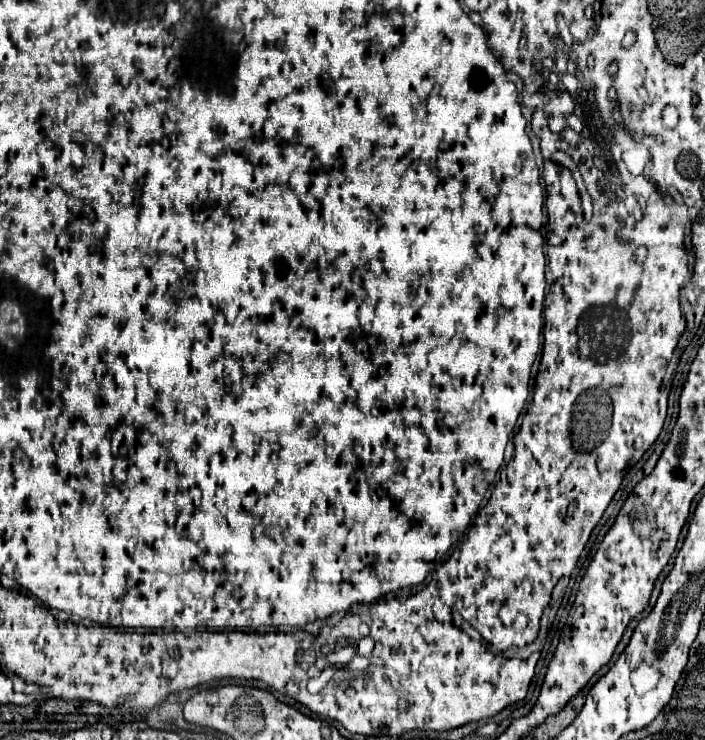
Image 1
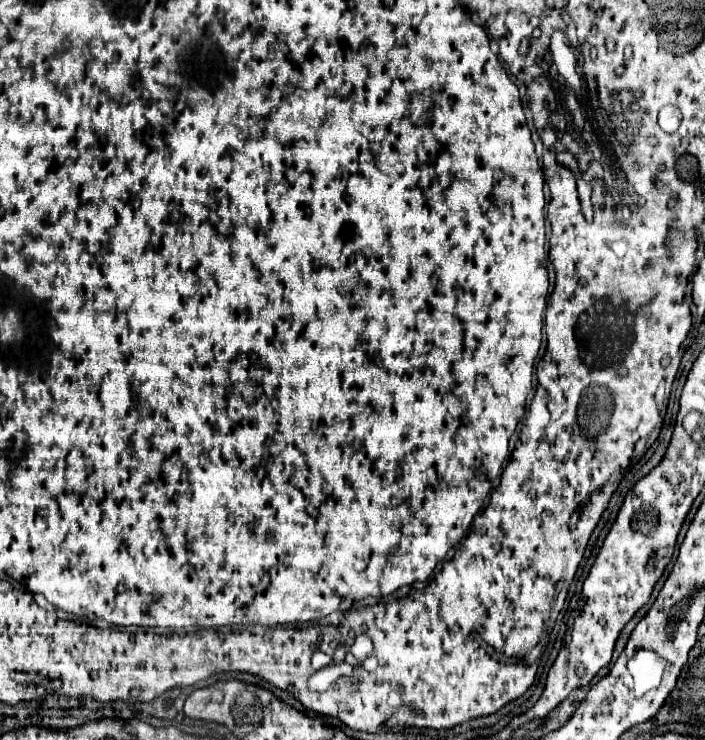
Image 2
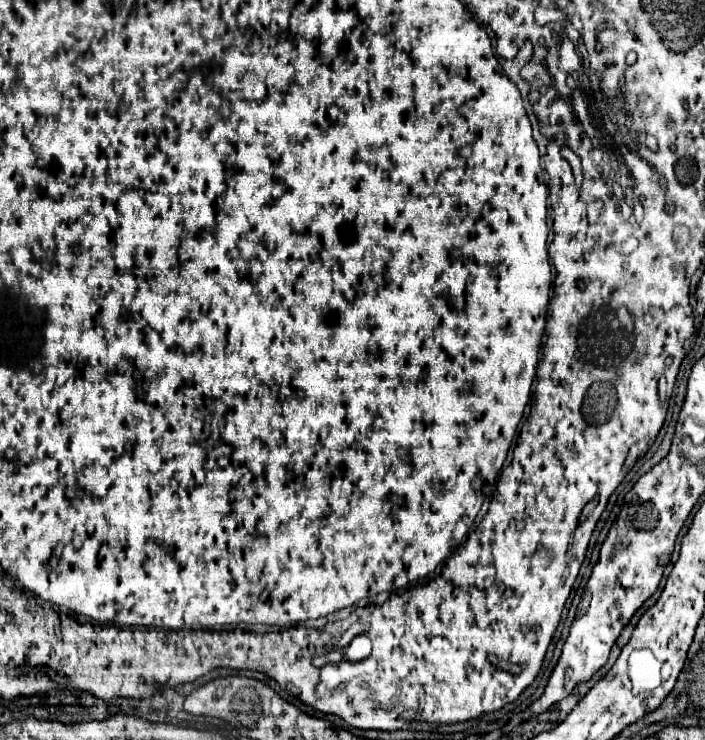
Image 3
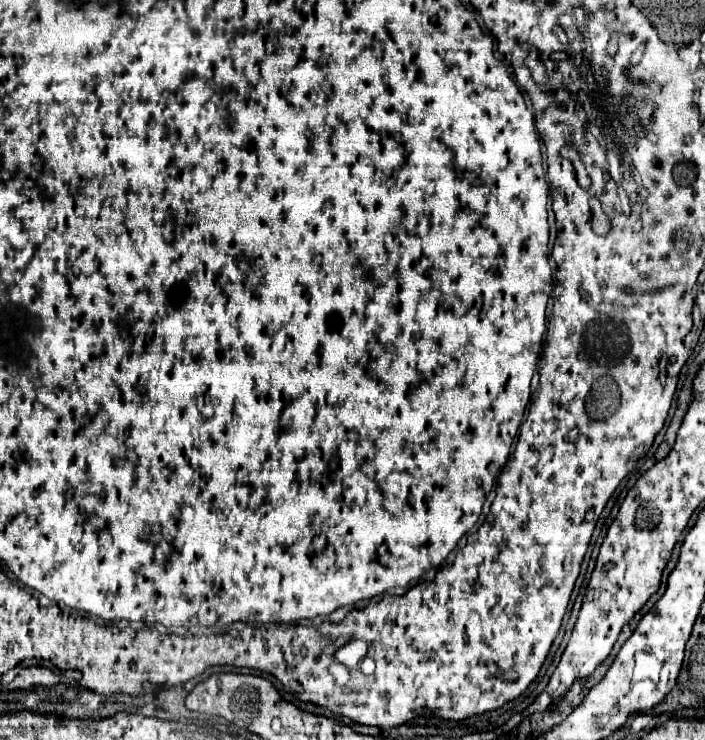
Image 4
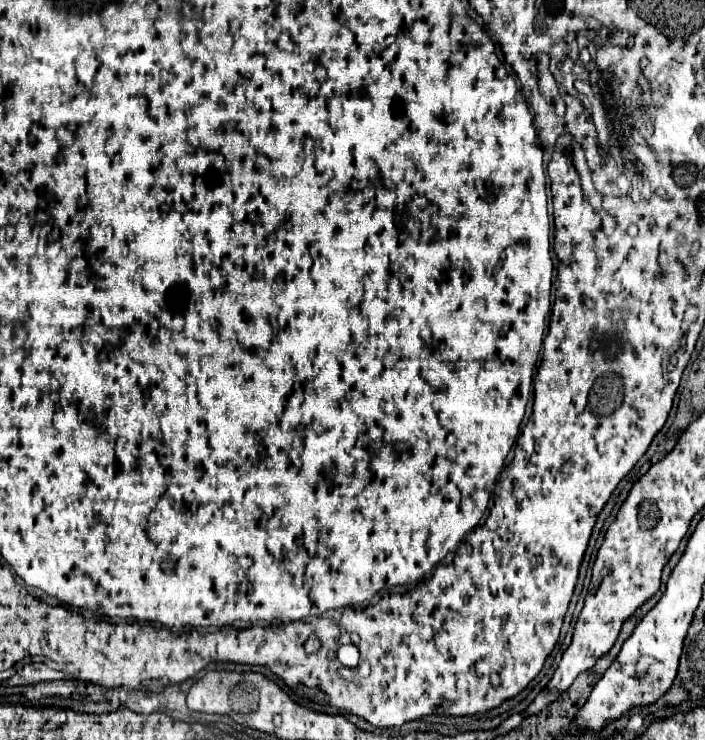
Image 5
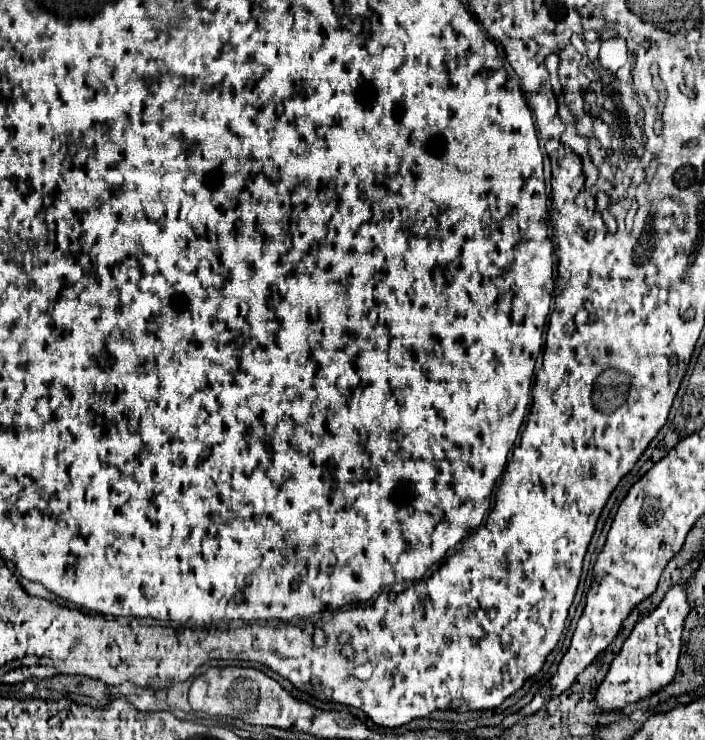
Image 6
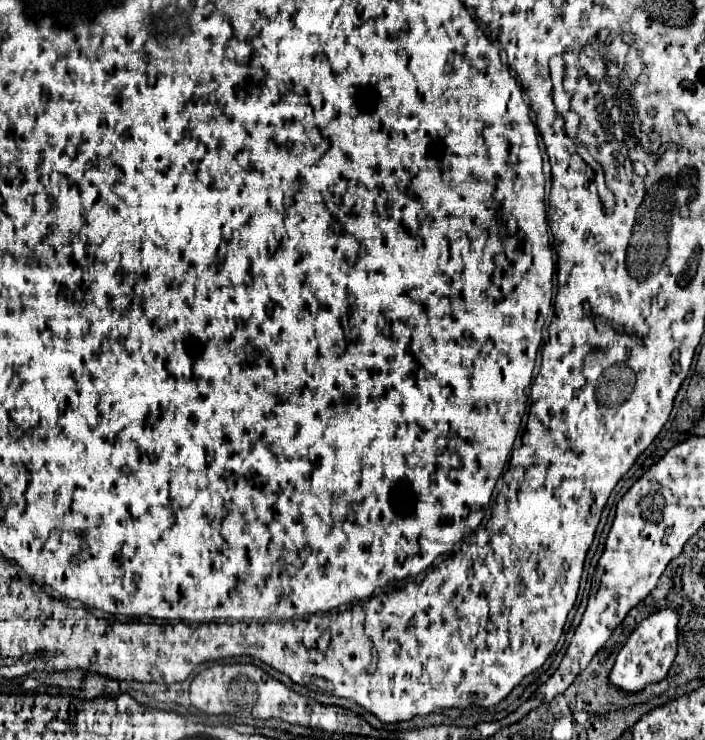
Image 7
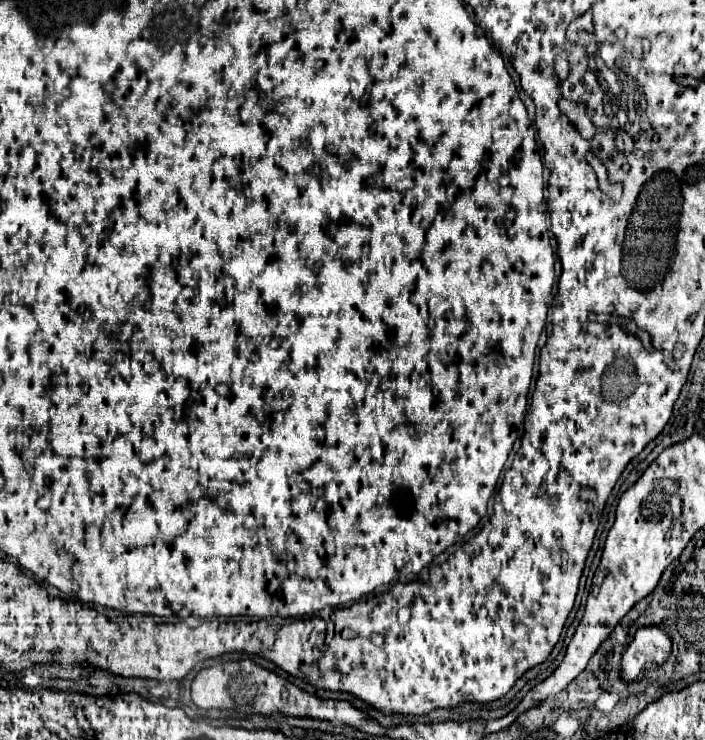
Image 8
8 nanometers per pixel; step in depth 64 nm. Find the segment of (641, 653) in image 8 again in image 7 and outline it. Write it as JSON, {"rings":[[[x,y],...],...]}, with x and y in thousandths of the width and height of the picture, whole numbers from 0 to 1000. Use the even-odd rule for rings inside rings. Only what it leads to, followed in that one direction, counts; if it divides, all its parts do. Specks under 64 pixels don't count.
{"rings":[[[942,822],[933,830],[925,830],[922,835],[908,841],[896,854],[896,859],[891,862],[891,868],[885,870],[885,876],[879,878],[874,897],[865,908],[865,922],[885,935],[905,935],[916,924],[939,919],[948,911],[953,892],[959,886],[959,859],[962,859],[959,841],[962,830],[956,827],[956,822]]]}

